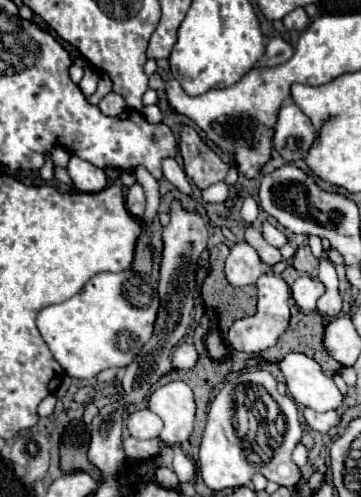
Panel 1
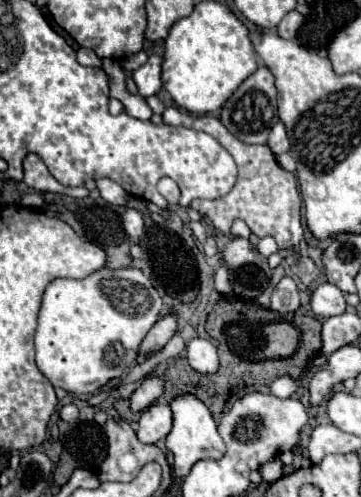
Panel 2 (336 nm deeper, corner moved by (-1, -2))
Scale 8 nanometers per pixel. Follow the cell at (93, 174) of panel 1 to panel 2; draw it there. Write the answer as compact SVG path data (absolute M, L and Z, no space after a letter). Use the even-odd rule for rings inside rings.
M107 177L97 179L97 189L99 189L101 197L111 205L125 205L127 203L127 197L129 197L127 191L119 183L115 183L115 181L107 179Z

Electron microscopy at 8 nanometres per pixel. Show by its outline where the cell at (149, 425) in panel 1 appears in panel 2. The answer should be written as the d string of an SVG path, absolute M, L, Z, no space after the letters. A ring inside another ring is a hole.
M155 403L141 413L141 419L137 423L137 437L141 443L157 443L167 437L171 427L173 421L169 405Z

